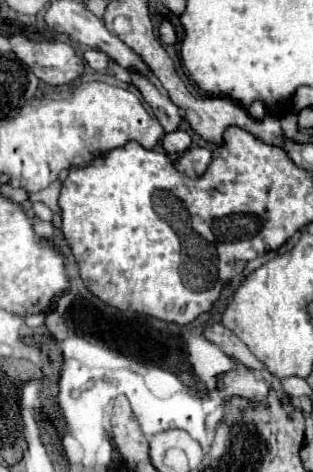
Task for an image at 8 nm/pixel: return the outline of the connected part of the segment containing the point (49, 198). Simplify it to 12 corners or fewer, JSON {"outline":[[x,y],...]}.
{"outline":[[62,181],[50,187],[30,193],[30,201],[42,201],[52,211],[58,211],[58,195]]}

